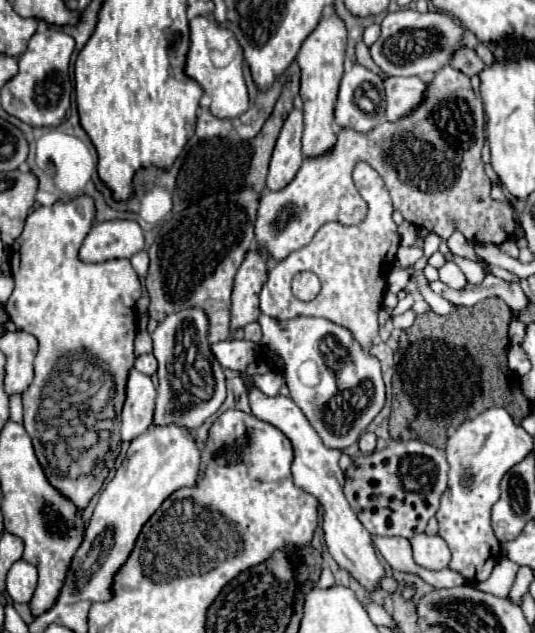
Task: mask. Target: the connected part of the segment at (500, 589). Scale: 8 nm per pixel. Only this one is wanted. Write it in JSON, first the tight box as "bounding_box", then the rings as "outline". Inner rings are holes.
{"bounding_box":[477,558,519,598],"outline":[[[503,558],[503,560],[497,562],[497,566],[495,566],[493,574],[489,576],[489,580],[477,584],[477,590],[493,594],[497,598],[505,598],[509,594],[509,588],[511,588],[511,584],[515,580],[517,570],[519,570],[519,566],[515,562]]]}

